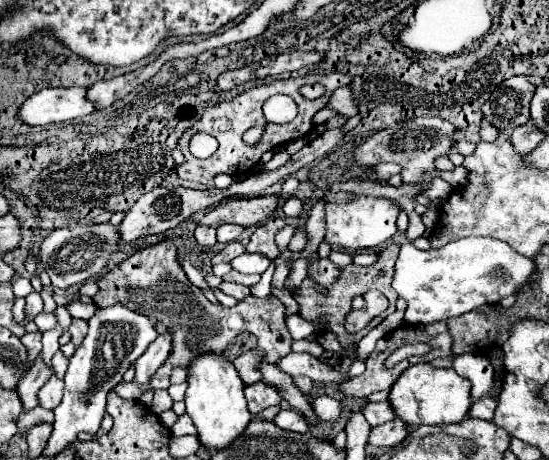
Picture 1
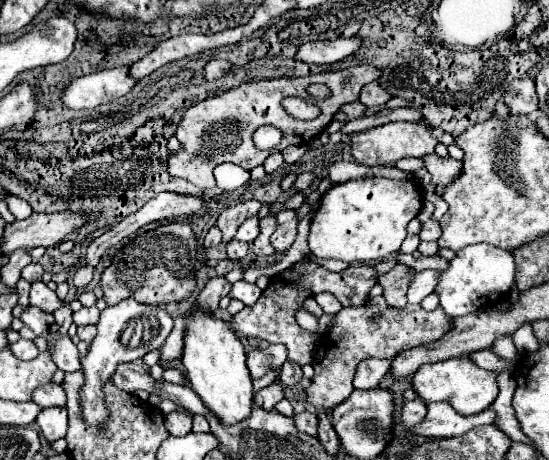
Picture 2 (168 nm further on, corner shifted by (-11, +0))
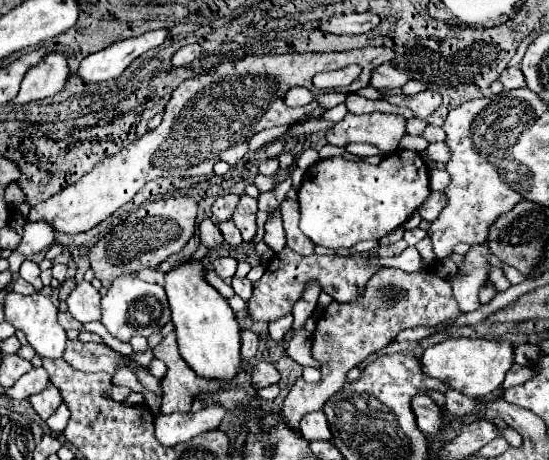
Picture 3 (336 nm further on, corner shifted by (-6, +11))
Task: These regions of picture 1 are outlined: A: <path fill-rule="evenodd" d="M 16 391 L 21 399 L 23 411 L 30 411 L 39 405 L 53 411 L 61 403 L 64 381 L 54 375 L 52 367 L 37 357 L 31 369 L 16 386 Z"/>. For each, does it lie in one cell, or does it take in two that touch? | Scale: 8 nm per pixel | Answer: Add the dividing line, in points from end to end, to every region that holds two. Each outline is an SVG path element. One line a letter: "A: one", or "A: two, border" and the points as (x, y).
A: two, border (54, 375), (37, 392), (37, 399), (40, 404)

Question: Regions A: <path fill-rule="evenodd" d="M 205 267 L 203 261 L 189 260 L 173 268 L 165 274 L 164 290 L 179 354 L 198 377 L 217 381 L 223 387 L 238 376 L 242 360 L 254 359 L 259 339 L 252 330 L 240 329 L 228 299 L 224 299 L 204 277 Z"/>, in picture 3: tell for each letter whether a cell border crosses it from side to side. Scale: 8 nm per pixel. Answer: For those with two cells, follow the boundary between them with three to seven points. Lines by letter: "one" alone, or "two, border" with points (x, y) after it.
A: two, border (241, 329), (239, 331), (239, 351), (242, 359)

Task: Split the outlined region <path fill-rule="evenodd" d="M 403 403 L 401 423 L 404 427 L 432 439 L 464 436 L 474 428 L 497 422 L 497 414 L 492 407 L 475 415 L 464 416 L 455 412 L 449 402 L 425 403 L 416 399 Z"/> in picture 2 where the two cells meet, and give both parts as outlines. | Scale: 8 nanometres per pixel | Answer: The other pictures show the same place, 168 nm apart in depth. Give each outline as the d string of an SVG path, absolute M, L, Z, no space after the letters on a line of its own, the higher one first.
M421 399L414 401L405 401L401 407L401 423L404 424L405 428L412 429L424 420L427 413L427 403Z
M435 402L427 403L426 417L411 431L424 437L440 439L464 436L474 428L495 425L495 422L497 414L492 407L475 415L464 416L455 412L449 402Z

